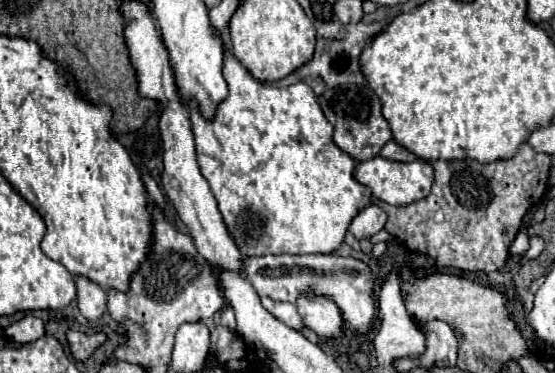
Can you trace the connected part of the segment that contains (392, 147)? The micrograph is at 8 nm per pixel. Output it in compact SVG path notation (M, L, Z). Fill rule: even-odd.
M391 139L383 149L381 149L381 153L379 153L381 157L385 157L385 159L391 159L391 161L405 161L405 163L409 163L409 161L415 161L417 157L411 153L411 151L407 151L405 147L401 147L395 139Z

